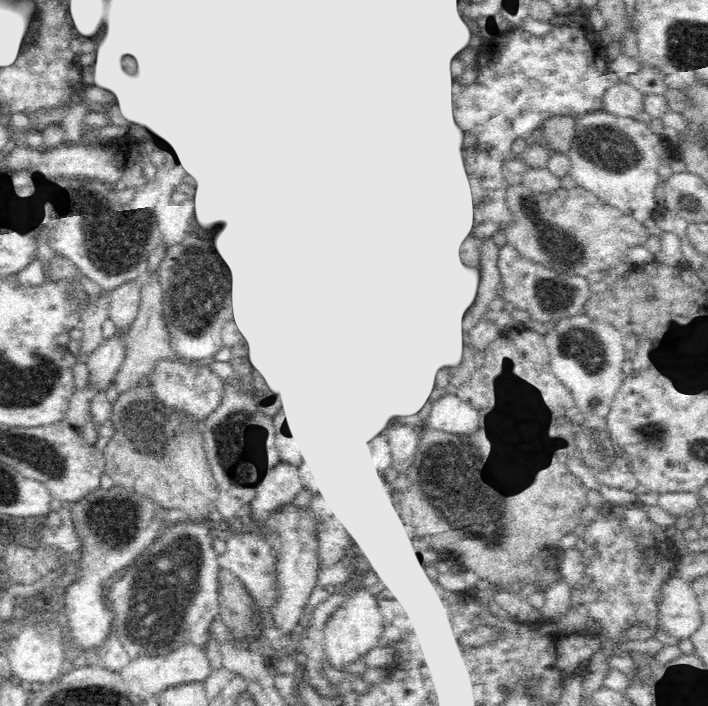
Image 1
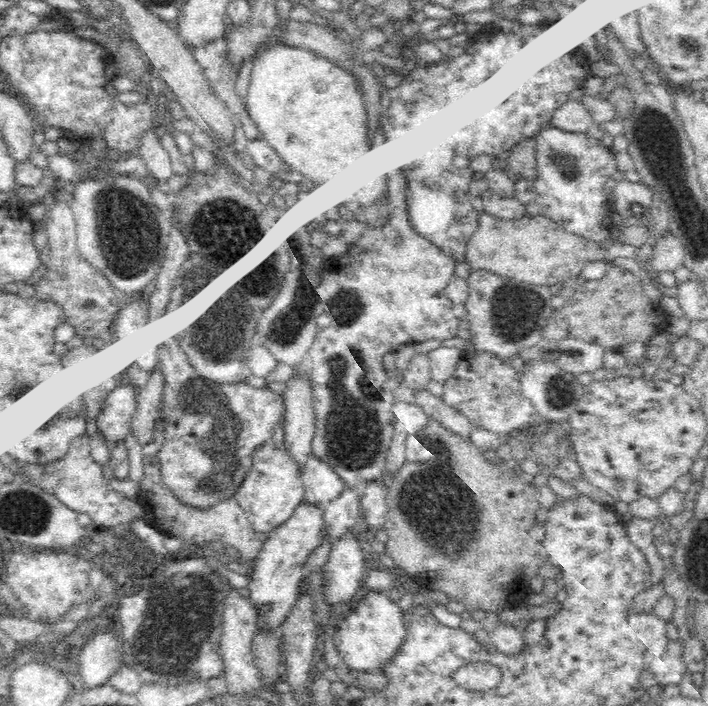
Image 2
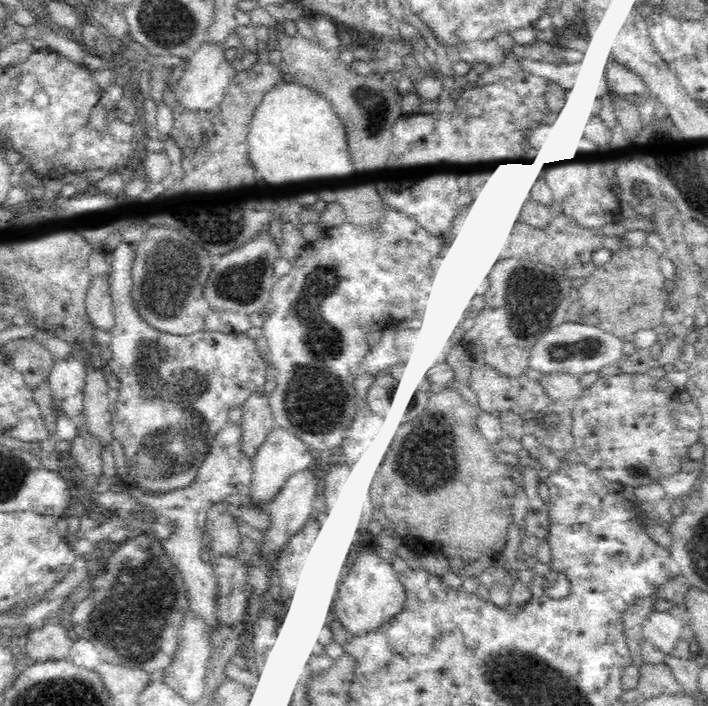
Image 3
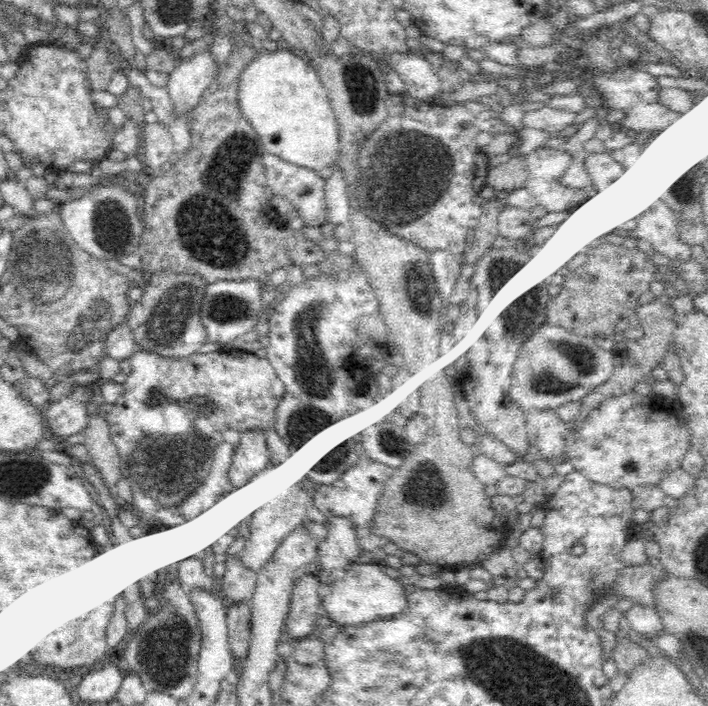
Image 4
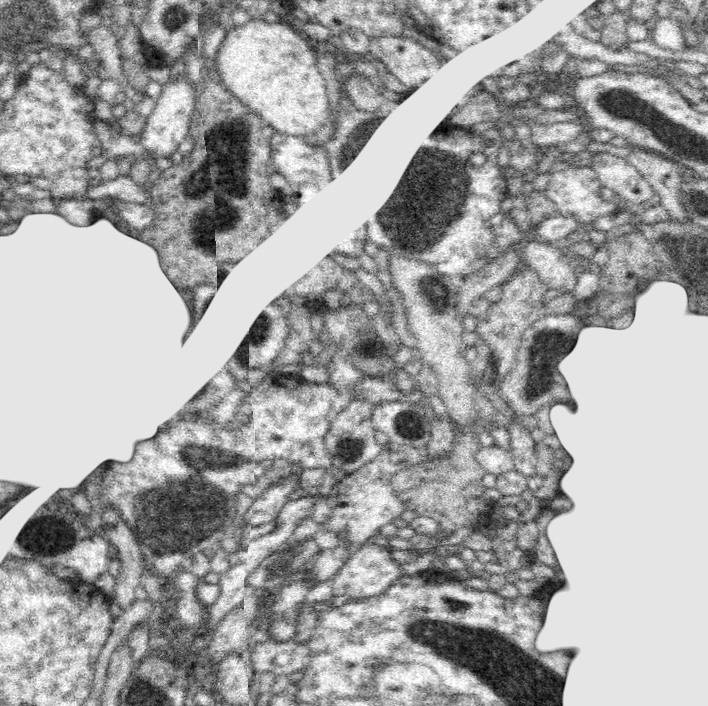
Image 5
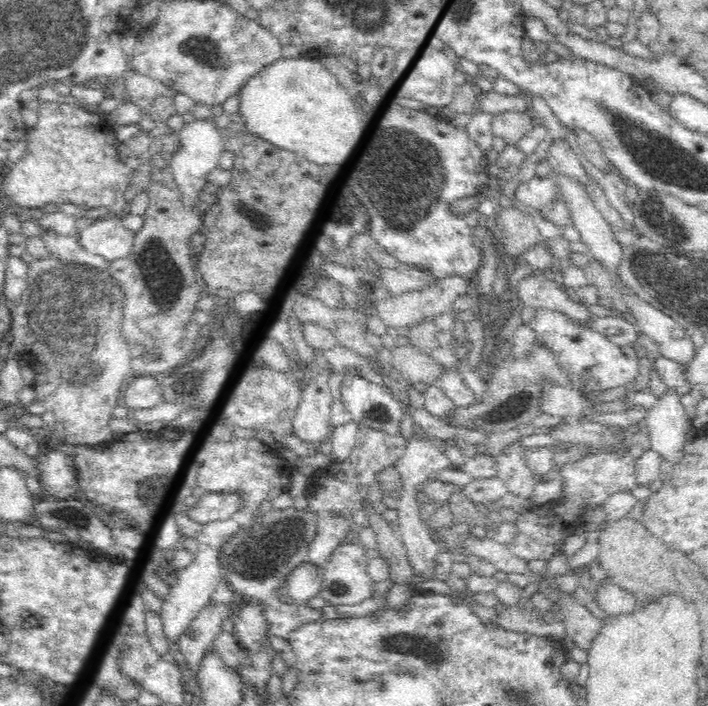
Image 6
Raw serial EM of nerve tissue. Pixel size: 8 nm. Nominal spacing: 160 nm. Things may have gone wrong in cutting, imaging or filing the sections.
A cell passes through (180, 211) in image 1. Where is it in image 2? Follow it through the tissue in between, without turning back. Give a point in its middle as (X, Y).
(212, 432)

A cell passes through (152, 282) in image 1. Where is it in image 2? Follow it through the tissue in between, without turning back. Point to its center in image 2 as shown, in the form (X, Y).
(142, 425)

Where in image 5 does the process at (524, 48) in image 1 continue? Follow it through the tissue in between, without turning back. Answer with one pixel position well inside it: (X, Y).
(423, 201)

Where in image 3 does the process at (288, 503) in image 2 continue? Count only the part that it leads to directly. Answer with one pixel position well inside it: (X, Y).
(226, 472)

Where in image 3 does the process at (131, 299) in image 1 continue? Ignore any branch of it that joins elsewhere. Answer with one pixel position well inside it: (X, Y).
(100, 308)

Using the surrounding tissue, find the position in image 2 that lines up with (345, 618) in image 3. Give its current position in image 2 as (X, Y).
(346, 639)

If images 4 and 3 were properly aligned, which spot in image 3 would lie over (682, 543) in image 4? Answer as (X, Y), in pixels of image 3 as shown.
(684, 538)

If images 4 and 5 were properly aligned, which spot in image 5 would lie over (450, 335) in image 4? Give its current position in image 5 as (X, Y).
(470, 335)

